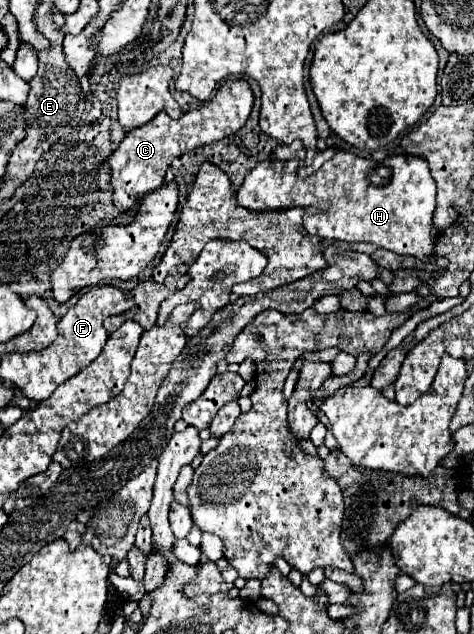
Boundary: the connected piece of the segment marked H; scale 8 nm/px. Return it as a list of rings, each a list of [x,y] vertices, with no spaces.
[[[339,150],[331,160],[327,160],[315,174],[307,178],[297,176],[297,160],[259,162],[257,168],[253,168],[245,176],[245,182],[237,192],[237,202],[239,206],[253,212],[287,210],[293,206],[309,208],[309,214],[305,216],[305,230],[309,234],[315,234],[327,240],[371,242],[379,248],[385,248],[403,256],[415,256],[421,262],[433,262],[435,244],[431,238],[431,218],[435,210],[435,186],[437,184],[431,178],[429,166],[423,158],[399,154],[393,158],[385,158],[383,162],[375,162],[375,160],[363,160],[349,152]]]

